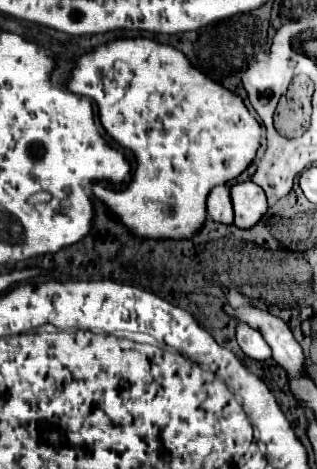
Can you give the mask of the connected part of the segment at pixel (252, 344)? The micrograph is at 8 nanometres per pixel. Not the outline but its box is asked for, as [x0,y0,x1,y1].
[236,323,272,361]

